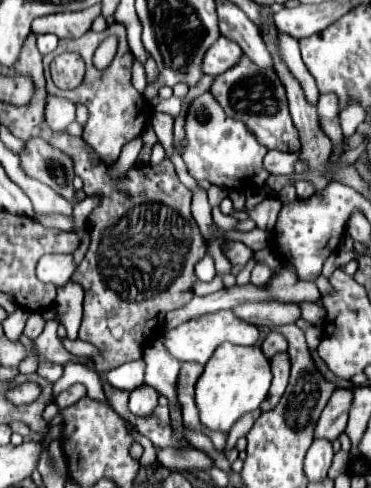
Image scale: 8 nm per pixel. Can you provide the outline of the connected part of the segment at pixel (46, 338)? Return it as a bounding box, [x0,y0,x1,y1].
[35,318,73,364]

